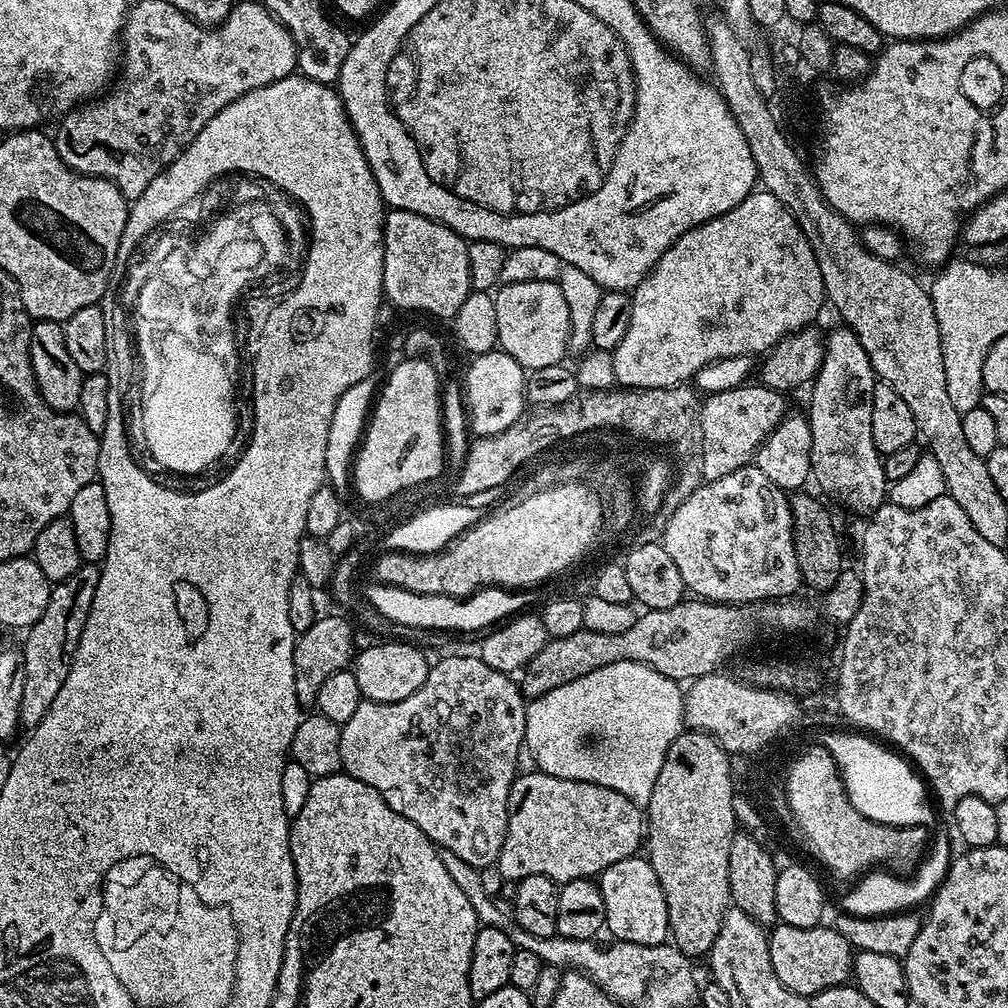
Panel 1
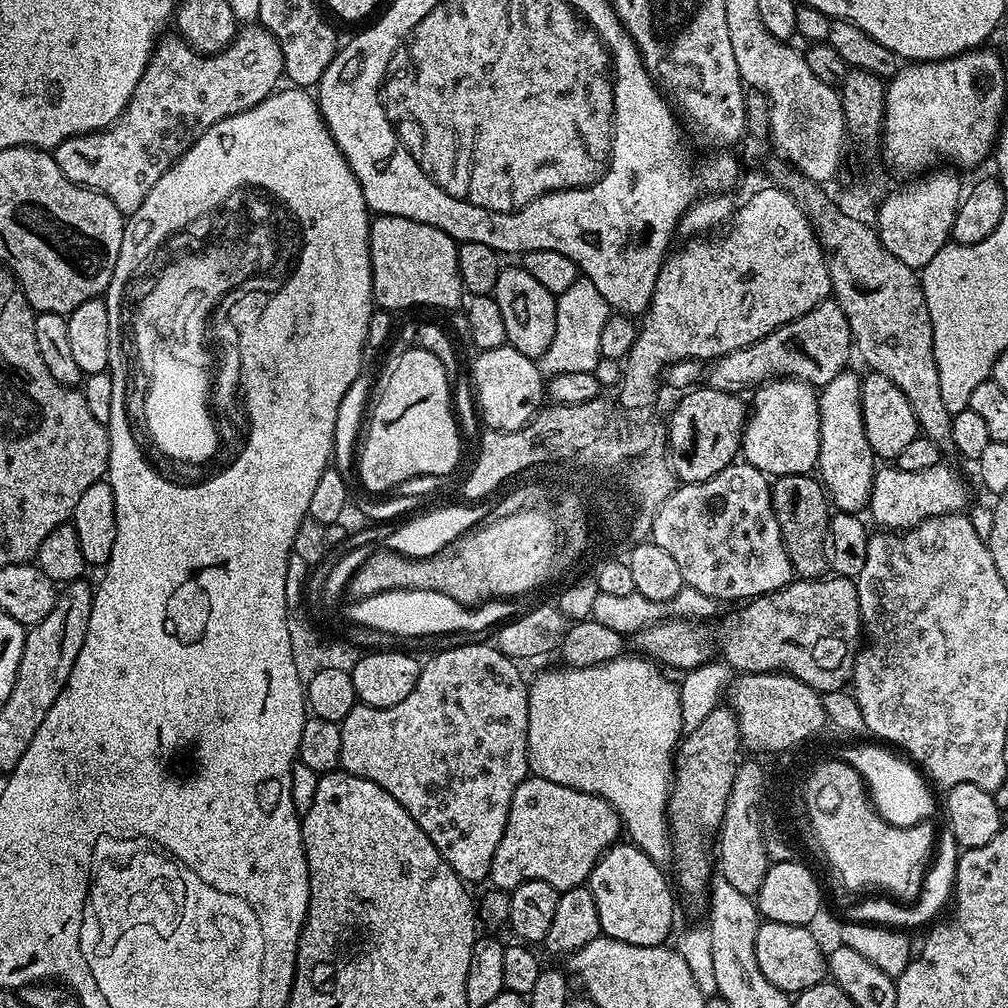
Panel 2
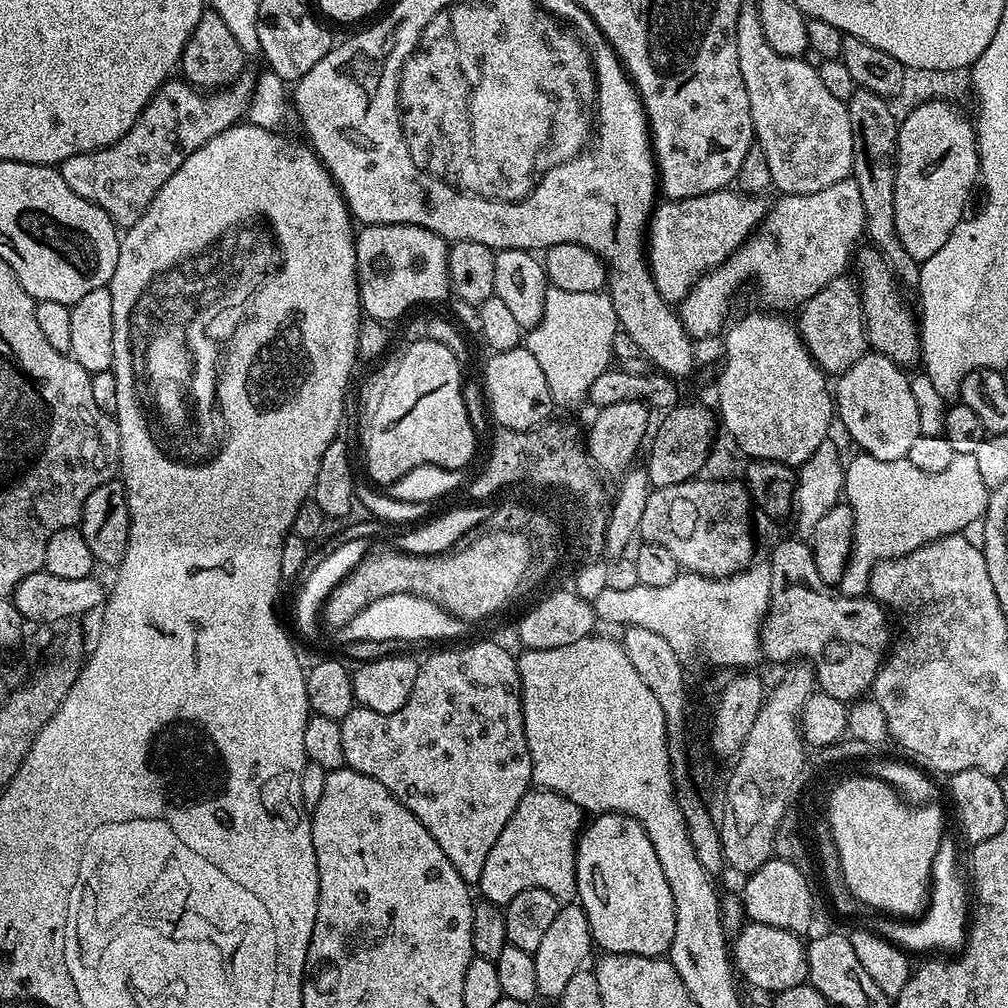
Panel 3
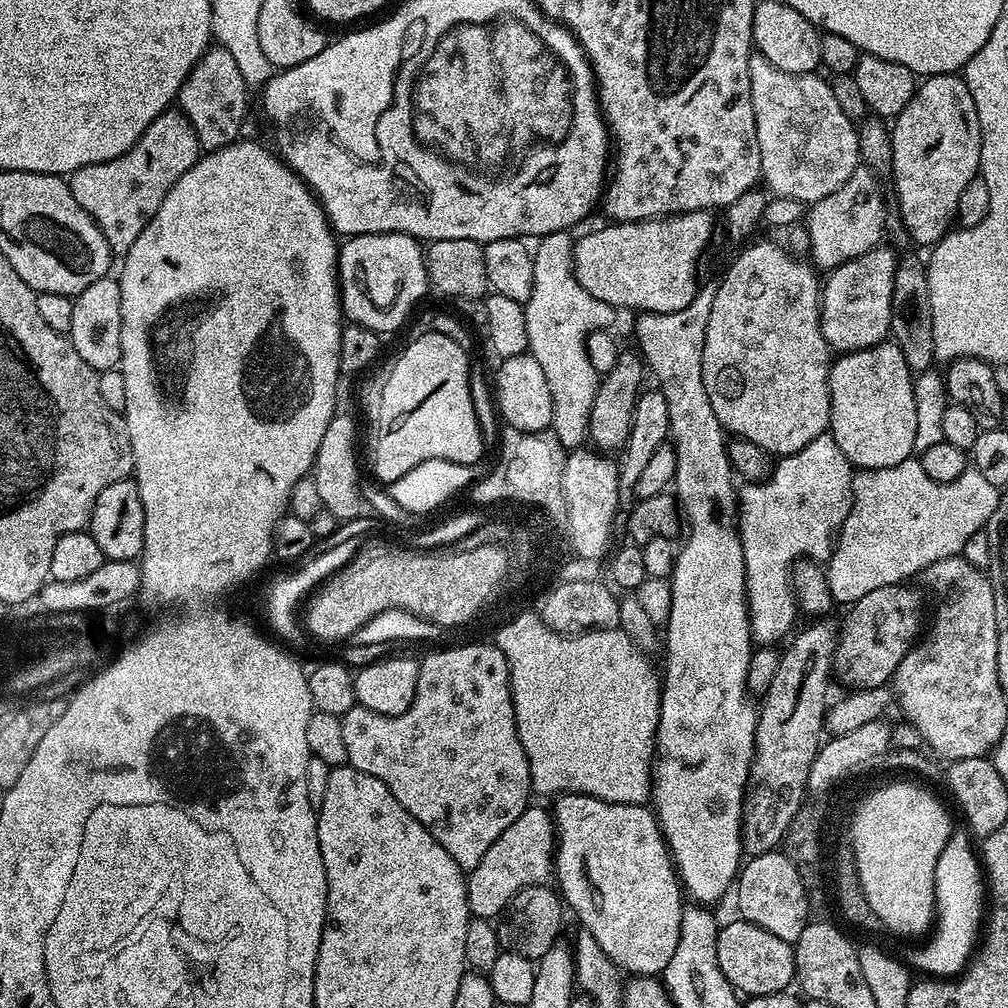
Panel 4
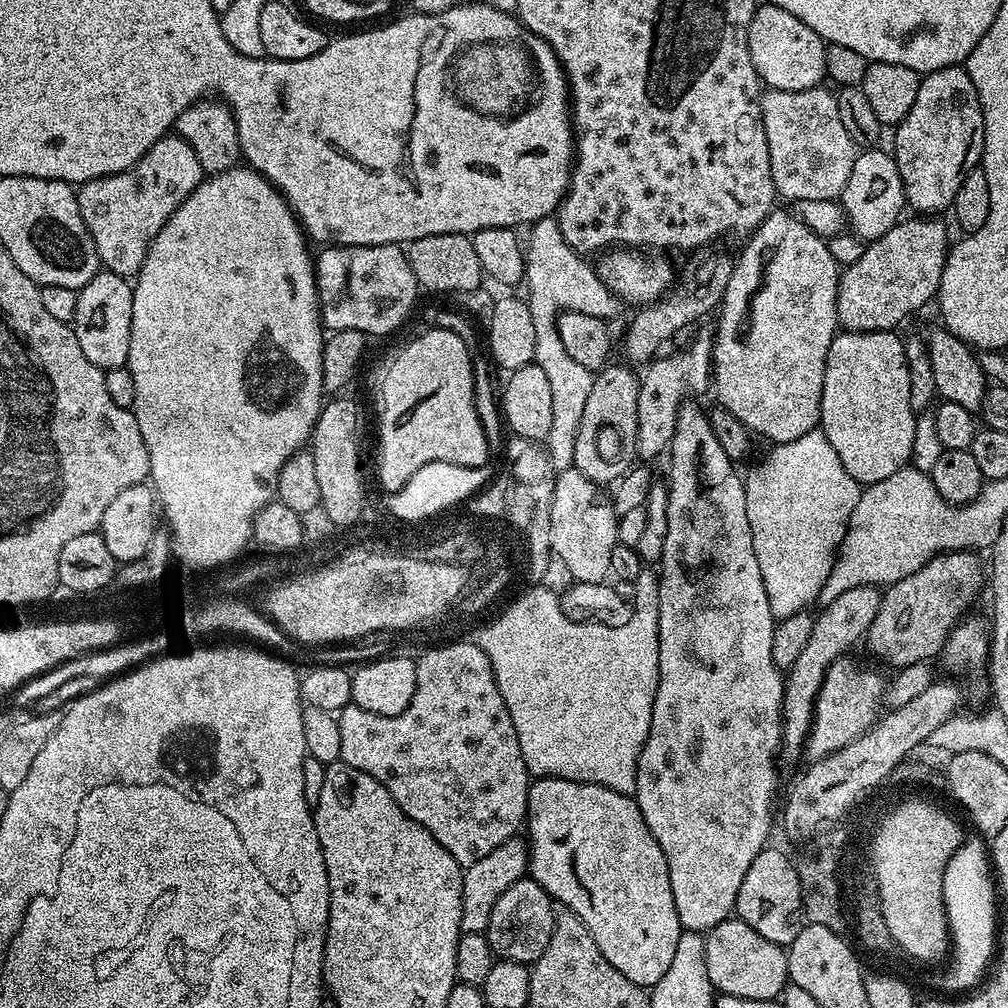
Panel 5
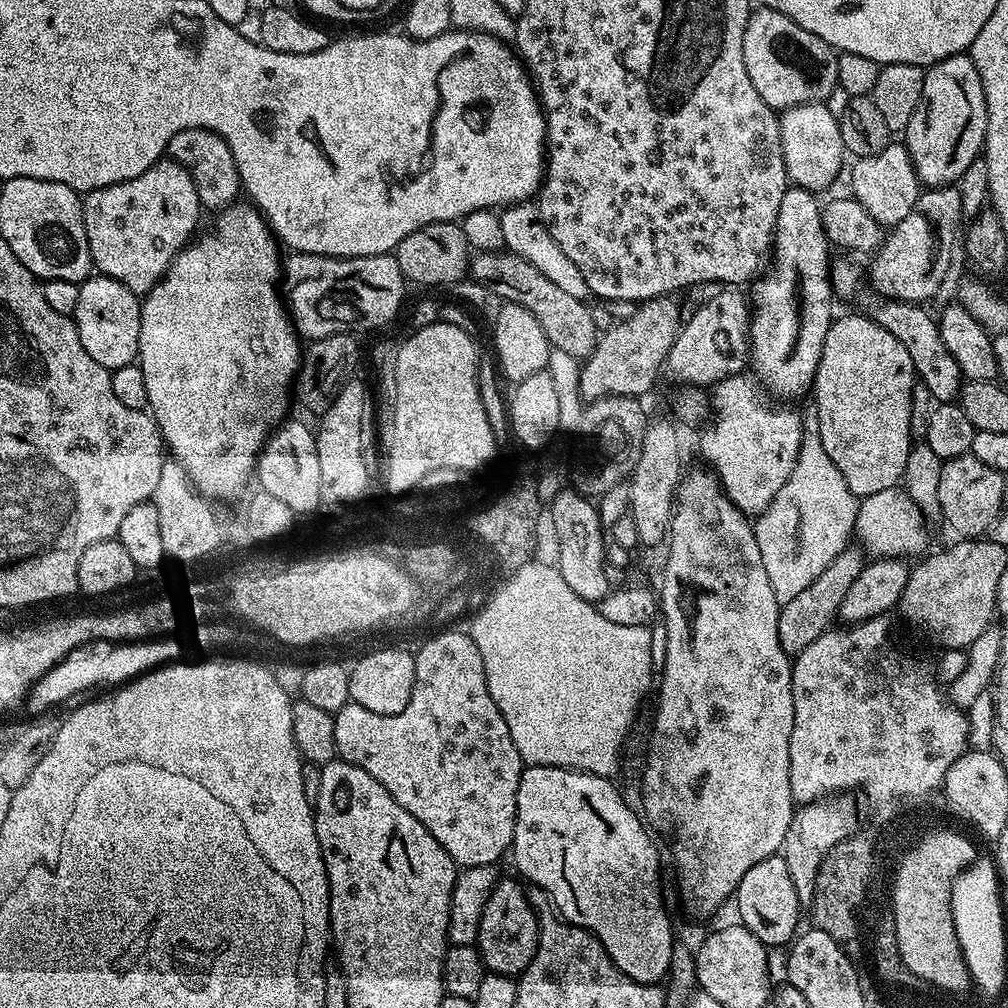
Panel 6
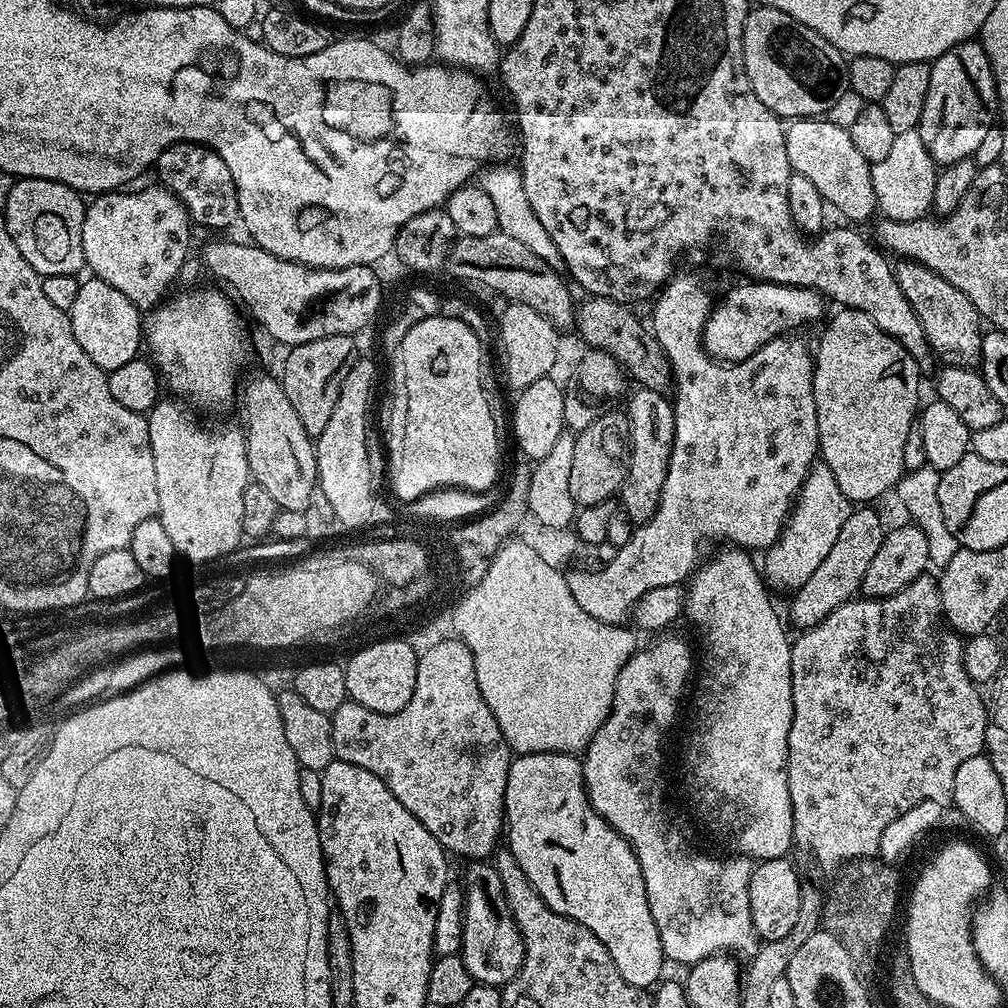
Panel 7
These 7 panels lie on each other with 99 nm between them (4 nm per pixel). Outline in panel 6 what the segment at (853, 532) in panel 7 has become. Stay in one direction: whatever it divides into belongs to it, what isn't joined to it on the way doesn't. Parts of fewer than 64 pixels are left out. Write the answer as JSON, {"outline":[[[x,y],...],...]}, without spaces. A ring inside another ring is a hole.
{"outline":[[[859,547],[844,548],[838,554],[838,558],[834,558],[834,562],[830,562],[830,566],[826,566],[826,570],[822,570],[822,574],[818,574],[818,578],[814,578],[814,582],[810,582],[810,586],[806,586],[806,590],[801,590],[791,602],[780,605],[778,642],[782,642],[782,650],[789,658],[802,654],[802,650],[806,650],[806,646],[810,646],[810,642],[814,642],[814,638],[818,638],[833,627],[842,598],[846,595],[846,590],[850,590],[850,582],[854,582],[854,578],[858,578],[865,563],[865,553]]]}

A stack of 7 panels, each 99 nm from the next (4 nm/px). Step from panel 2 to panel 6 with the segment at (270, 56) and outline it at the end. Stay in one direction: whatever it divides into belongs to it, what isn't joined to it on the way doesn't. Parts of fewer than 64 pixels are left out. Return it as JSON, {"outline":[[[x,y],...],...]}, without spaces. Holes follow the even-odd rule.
{"outline":[[[171,158],[157,160],[138,178],[96,188],[83,197],[82,203],[86,238],[95,271],[101,276],[122,282],[122,286],[137,294],[148,293],[164,277],[166,270],[172,265],[172,259],[193,239],[197,231],[196,223],[200,220],[200,212],[202,213],[198,190],[194,190],[194,178],[190,178],[188,171]]]}

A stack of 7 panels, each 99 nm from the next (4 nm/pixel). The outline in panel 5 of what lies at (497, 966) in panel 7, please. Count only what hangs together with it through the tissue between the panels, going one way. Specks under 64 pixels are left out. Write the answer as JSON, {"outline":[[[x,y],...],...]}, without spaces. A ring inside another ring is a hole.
{"outline":[[[525,878],[514,882],[514,886],[510,886],[510,890],[506,890],[506,894],[502,894],[490,910],[486,935],[496,958],[531,966],[538,958],[542,958],[542,950],[550,946],[550,934],[554,934],[554,901],[547,890],[534,879]]]}

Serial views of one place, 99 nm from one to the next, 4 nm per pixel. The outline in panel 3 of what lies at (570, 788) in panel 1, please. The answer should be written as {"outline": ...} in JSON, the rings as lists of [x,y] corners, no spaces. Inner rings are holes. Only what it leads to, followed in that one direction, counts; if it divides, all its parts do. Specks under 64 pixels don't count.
{"outline":[[[545,788],[529,790],[518,802],[514,814],[510,814],[510,822],[498,834],[498,842],[486,854],[486,862],[482,866],[482,878],[478,885],[480,896],[485,901],[499,906],[507,906],[522,890],[541,888],[560,901],[561,905],[568,905],[577,899],[576,894],[576,841],[586,823],[585,813],[574,802],[570,802],[562,794],[548,792]]]}

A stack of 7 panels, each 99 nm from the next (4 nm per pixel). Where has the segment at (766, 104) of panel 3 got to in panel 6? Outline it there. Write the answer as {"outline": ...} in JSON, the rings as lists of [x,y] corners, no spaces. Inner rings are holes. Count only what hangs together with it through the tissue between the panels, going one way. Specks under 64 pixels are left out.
{"outline":[[[825,103],[803,104],[793,108],[783,109],[779,113],[780,117],[780,145],[782,146],[782,158],[785,162],[786,174],[789,181],[795,187],[805,188],[817,194],[823,193],[823,188],[828,188],[840,176],[840,171],[844,168],[846,153],[842,142],[842,130],[838,117],[830,114]]]}

